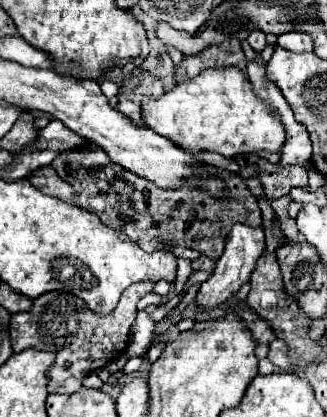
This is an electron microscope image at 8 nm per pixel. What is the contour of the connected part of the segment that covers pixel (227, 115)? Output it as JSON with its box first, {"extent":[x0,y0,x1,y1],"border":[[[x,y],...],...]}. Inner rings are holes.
{"extent":[141,65,285,157],"border":[[[233,65],[225,69],[205,69],[197,77],[177,83],[157,99],[143,99],[141,113],[147,127],[189,151],[205,149],[221,153],[223,157],[235,157],[263,149],[279,151],[285,143],[285,127],[279,113],[253,91],[243,69]]]}

